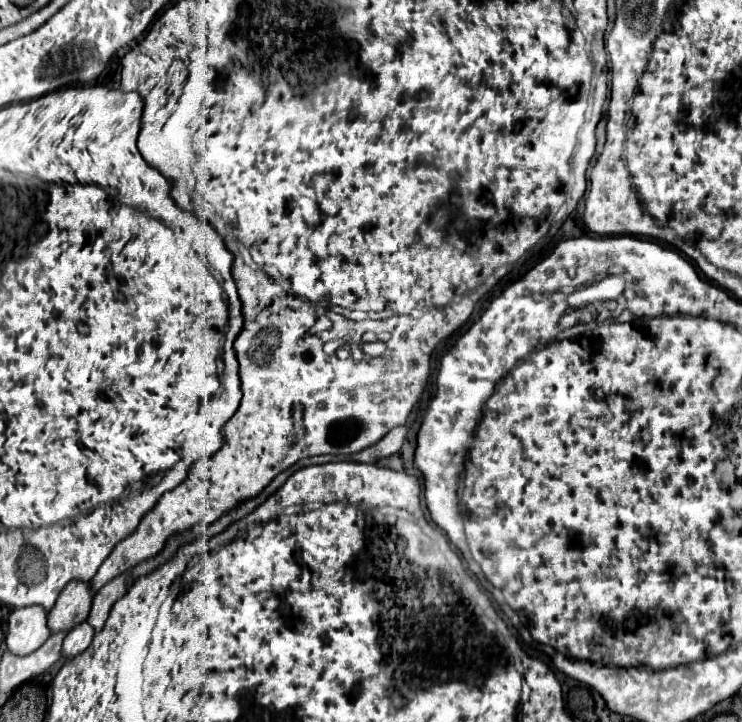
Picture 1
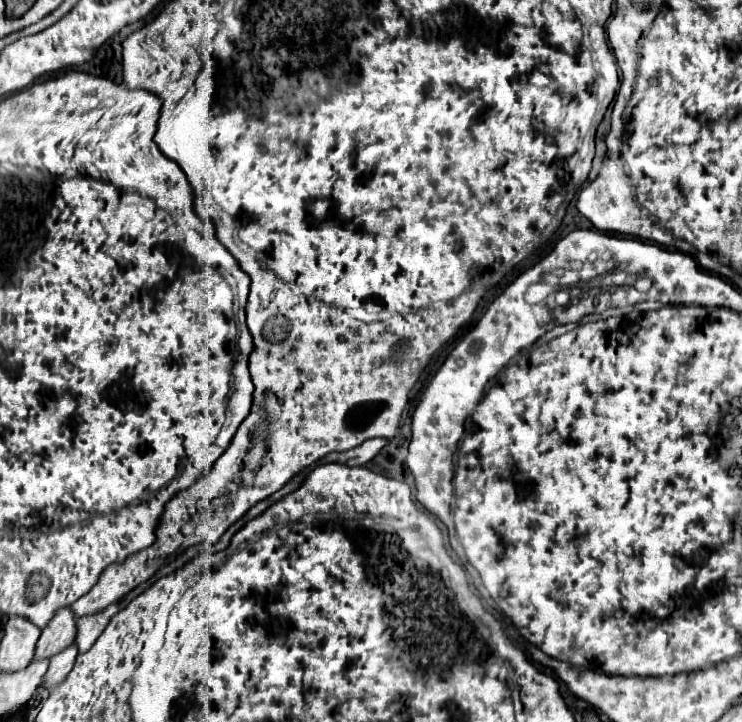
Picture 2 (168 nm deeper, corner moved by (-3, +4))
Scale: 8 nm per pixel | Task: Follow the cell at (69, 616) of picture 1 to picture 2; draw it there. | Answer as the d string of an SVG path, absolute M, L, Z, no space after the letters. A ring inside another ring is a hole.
M61 607L53 619L43 627L41 637L37 641L37 653L35 659L39 657L53 657L61 649L69 647L75 641L77 635L77 625L75 625L75 613L71 607Z

